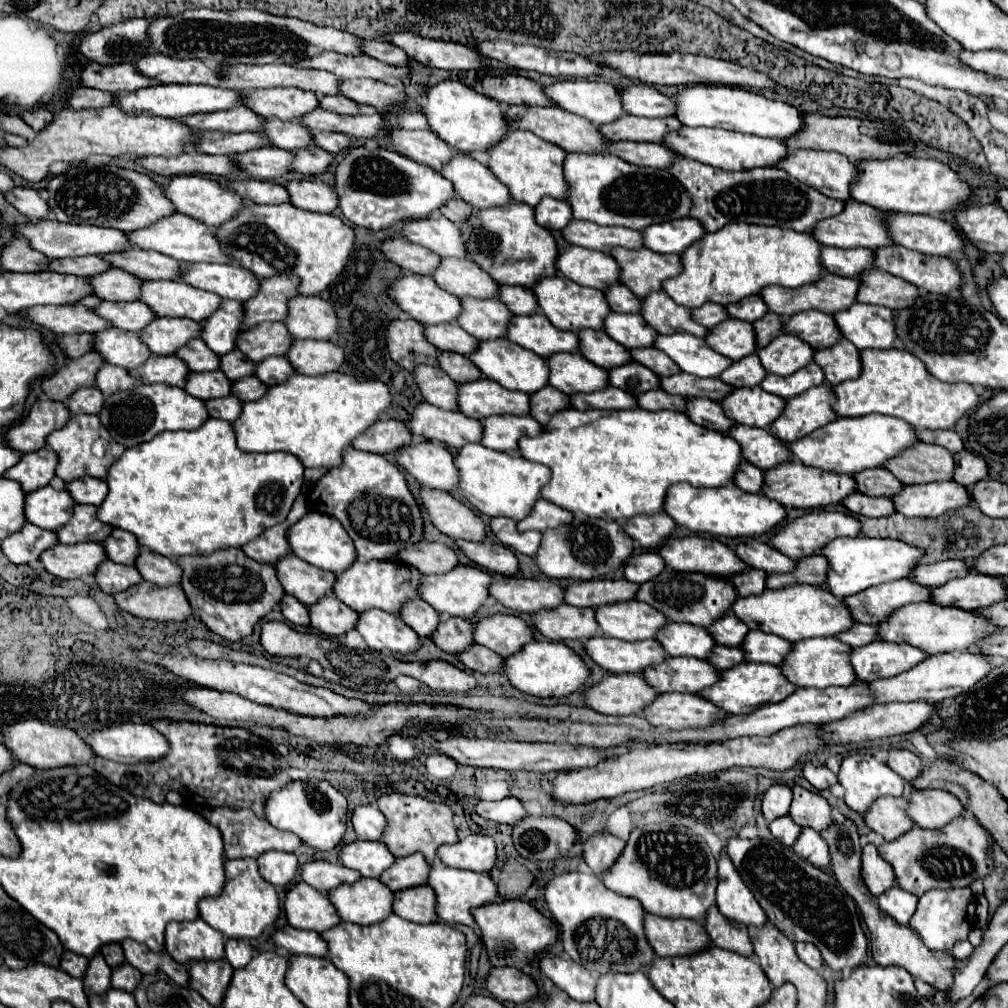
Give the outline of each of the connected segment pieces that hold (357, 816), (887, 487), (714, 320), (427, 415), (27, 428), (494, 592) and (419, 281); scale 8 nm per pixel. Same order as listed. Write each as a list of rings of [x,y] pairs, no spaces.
[[[358,805],[352,811],[352,825],[360,839],[370,839],[370,841],[380,841],[382,831],[386,827],[384,815],[372,805]]]
[[[876,467],[872,471],[860,471],[860,475],[854,475],[854,481],[856,491],[872,497],[892,497],[902,487],[902,483],[882,467]]]
[[[704,303],[704,307],[692,309],[692,319],[698,321],[700,325],[704,325],[706,329],[712,329],[718,323],[722,323],[724,319],[728,319],[728,313],[718,303]]]
[[[418,403],[408,429],[412,435],[446,443],[448,447],[460,449],[466,443],[478,443],[482,439],[482,425],[476,419],[468,419],[460,411],[444,411],[430,403]]]
[[[38,399],[28,411],[28,415],[22,417],[20,425],[12,425],[6,431],[4,441],[8,443],[8,447],[20,453],[42,449],[46,435],[56,429],[62,429],[68,419],[70,411],[64,403],[52,399]]]
[[[508,577],[502,581],[492,581],[488,593],[514,613],[536,613],[540,609],[554,609],[564,603],[562,585],[548,579],[538,581]]]
[[[404,273],[388,285],[388,297],[422,325],[456,321],[460,315],[458,297],[440,289],[428,275]]]

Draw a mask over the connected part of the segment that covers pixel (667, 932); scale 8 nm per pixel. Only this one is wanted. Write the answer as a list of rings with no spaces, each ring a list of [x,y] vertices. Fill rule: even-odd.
[[[644,913],[644,935],[660,957],[692,955],[710,945],[710,937],[700,921],[690,919],[660,919]]]

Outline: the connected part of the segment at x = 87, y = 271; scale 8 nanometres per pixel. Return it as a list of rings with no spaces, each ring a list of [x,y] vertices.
[[[98,255],[88,257],[70,257],[50,261],[48,271],[64,273],[64,275],[78,275],[78,277],[92,277],[98,273],[108,271],[108,263]]]

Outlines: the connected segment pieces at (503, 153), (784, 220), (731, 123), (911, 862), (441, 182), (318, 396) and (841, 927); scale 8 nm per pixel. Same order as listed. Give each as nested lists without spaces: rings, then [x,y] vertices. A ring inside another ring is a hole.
[[[508,131],[496,147],[488,149],[490,161],[488,169],[498,177],[500,183],[504,183],[512,195],[514,201],[518,203],[528,203],[528,205],[538,205],[544,195],[554,197],[554,199],[564,199],[568,193],[568,185],[562,175],[562,163],[566,157],[566,151],[560,149],[554,143],[548,143],[540,137],[536,137],[530,131]]]
[[[674,157],[668,171],[680,179],[692,199],[692,215],[708,233],[722,229],[726,223],[744,221],[754,225],[776,225],[792,231],[812,231],[814,223],[844,211],[844,203],[820,195],[820,191],[792,179],[784,171],[770,167],[754,167],[748,171],[724,171],[692,159]]]
[[[692,85],[676,93],[676,117],[686,127],[720,127],[772,139],[788,139],[802,129],[802,113],[782,101],[766,99],[764,95],[730,87],[730,85]]]
[[[970,811],[964,817],[952,819],[942,829],[912,827],[894,841],[882,843],[880,855],[892,865],[896,885],[912,895],[922,895],[928,889],[956,889],[968,887],[972,881],[986,877],[992,871],[992,843],[988,831],[980,827]]]
[[[354,145],[340,155],[340,161],[330,167],[330,173],[334,175],[332,187],[338,195],[338,207],[342,209],[344,217],[352,225],[372,231],[386,229],[398,221],[428,217],[448,199],[456,197],[452,183],[438,171],[428,165],[414,163],[384,147],[370,151],[364,145]]]
[[[338,371],[316,377],[292,375],[284,383],[268,387],[258,401],[242,403],[242,413],[232,423],[236,445],[256,453],[286,451],[296,455],[304,467],[338,467],[342,451],[380,419],[390,401],[390,391],[380,381],[358,381]]]
[[[732,837],[726,853],[768,915],[768,921],[774,923],[784,935],[788,935],[794,943],[814,943],[826,965],[834,971],[852,971],[862,965],[862,957],[868,953],[868,941],[860,927],[856,903],[830,875],[806,859],[800,859],[792,847],[780,845],[776,839]]]

